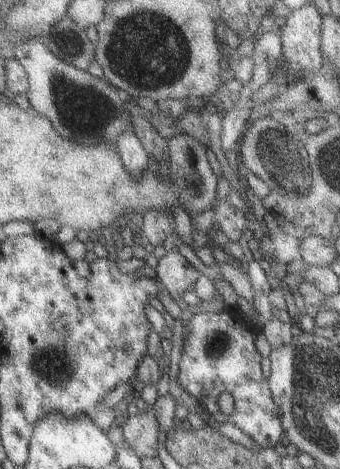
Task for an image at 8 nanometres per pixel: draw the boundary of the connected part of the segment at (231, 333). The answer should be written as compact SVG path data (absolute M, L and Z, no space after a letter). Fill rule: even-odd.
M227 309L217 314L190 314L183 332L185 338L177 364L177 380L181 388L193 396L216 422L229 422L249 436L258 447L272 448L279 441L282 428L279 410L259 367L261 357L253 346L256 329L238 310ZM222 392L233 398L232 413L222 413L217 407L217 398Z

